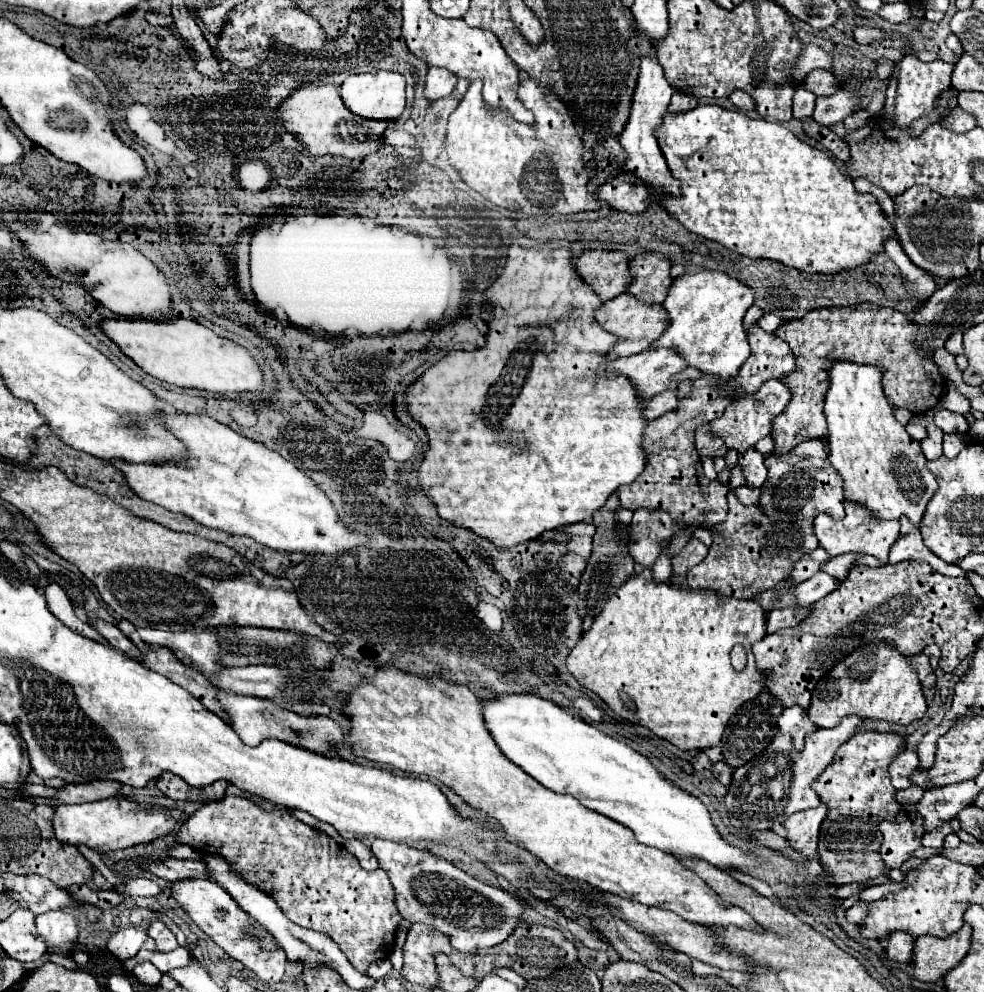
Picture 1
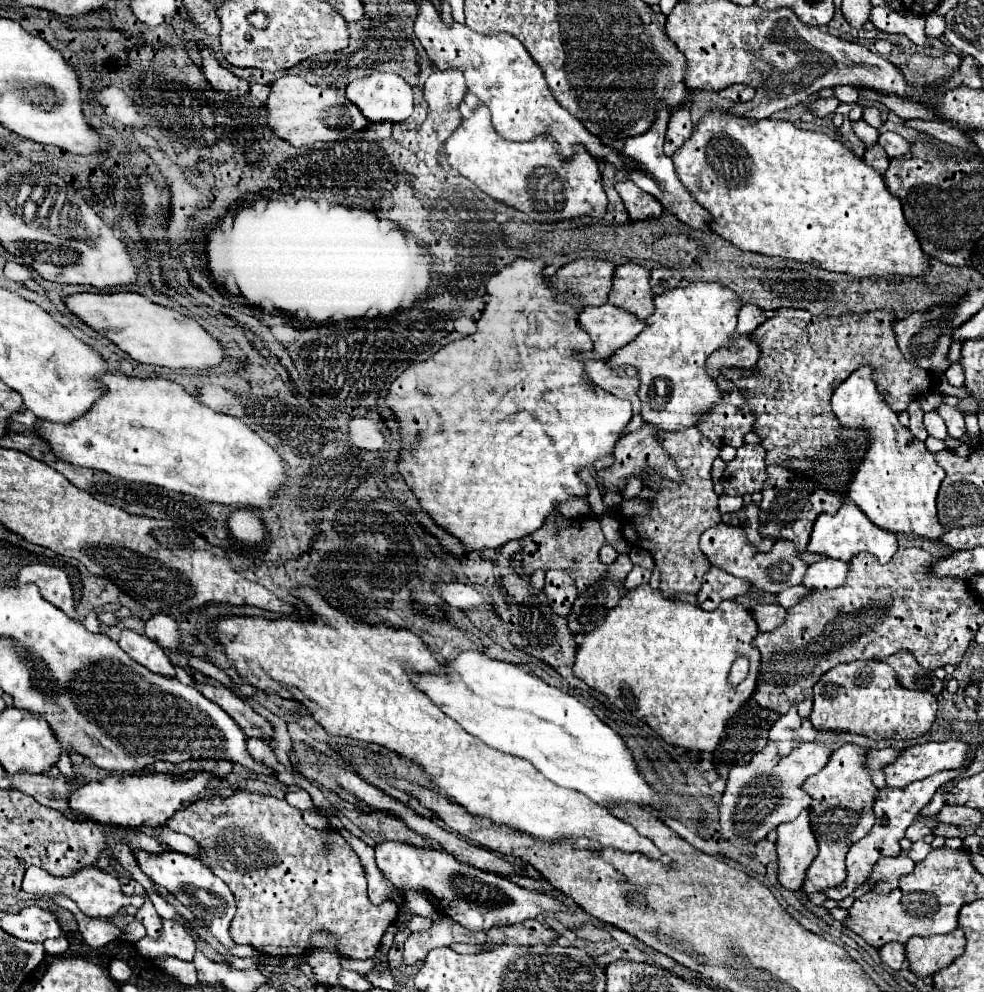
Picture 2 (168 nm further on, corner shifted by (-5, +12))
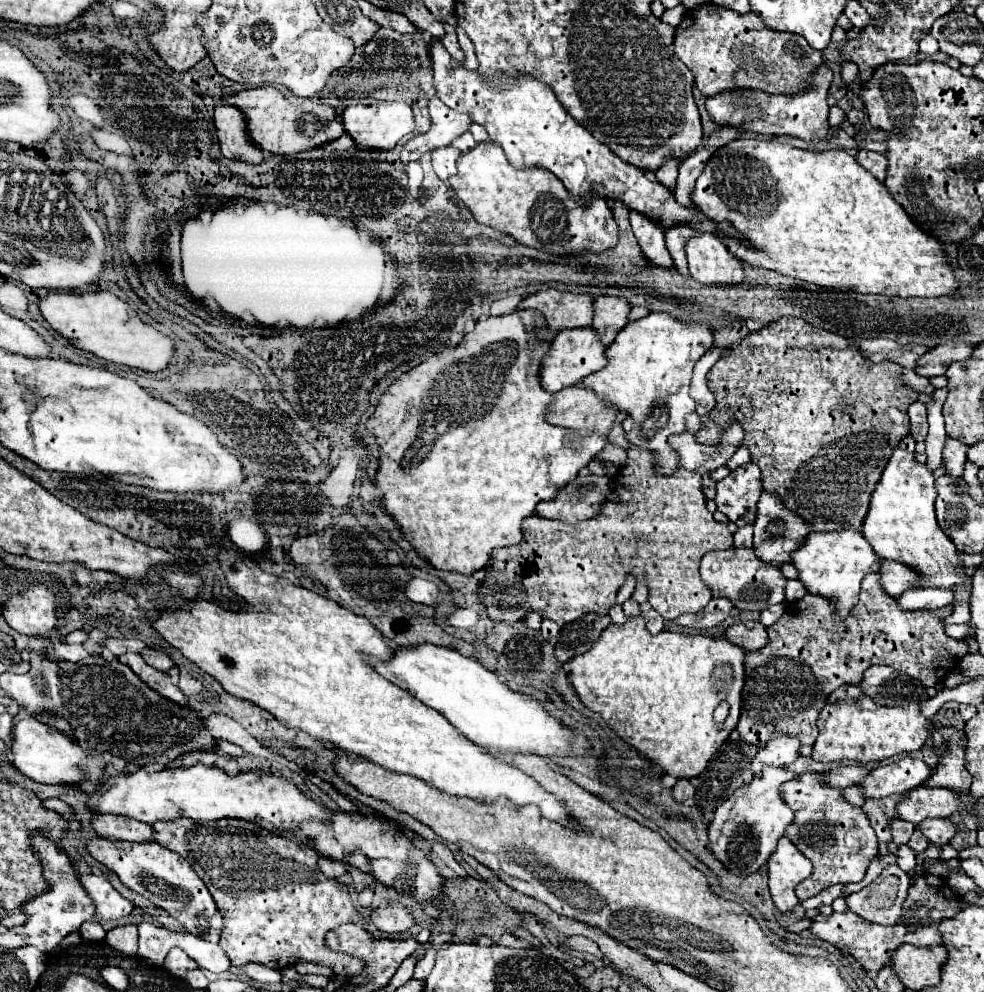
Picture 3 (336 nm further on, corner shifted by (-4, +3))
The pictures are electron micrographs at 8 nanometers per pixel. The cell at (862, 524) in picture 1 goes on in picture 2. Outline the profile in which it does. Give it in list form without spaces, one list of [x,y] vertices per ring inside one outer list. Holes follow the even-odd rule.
[[[843,503],[843,507],[835,515],[823,513],[815,521],[807,551],[823,555],[823,557],[839,559],[839,561],[845,561],[845,563],[849,563],[849,559],[853,559],[859,553],[871,553],[881,563],[887,563],[895,555],[897,547],[899,547],[897,537],[893,533],[887,533],[887,531],[879,529],[877,525],[871,525],[871,521],[863,515],[863,511],[855,503]]]

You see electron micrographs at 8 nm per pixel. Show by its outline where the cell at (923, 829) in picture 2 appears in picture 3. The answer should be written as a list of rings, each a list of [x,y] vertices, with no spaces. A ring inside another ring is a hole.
[[[904,844],[904,846],[900,846],[900,850],[898,850],[898,860],[896,860],[896,864],[902,868],[902,870],[906,870],[906,872],[912,872],[914,868],[916,868],[916,852],[908,846],[908,844]]]

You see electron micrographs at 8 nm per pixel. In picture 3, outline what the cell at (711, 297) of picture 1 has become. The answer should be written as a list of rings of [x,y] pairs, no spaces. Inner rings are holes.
[[[650,312],[626,324],[606,350],[606,368],[580,382],[580,386],[592,388],[616,408],[628,410],[636,424],[626,438],[656,454],[660,474],[674,474],[674,468],[680,466],[678,454],[668,446],[668,436],[682,434],[686,416],[696,412],[696,400],[688,392],[690,378],[694,364],[712,348],[714,332],[706,322],[682,322],[668,312]]]

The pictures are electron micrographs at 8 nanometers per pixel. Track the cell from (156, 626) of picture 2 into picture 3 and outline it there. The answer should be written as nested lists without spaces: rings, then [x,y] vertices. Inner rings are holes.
[[[106,638],[104,646],[114,654],[114,656],[124,656],[126,652],[142,652],[148,646],[142,640],[132,640],[132,638]]]

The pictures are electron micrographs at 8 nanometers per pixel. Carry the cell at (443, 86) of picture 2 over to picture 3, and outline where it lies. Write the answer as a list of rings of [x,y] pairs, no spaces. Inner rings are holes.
[[[436,96],[428,102],[428,110],[430,110],[430,118],[432,118],[430,130],[424,134],[418,134],[414,140],[406,142],[406,146],[400,154],[404,164],[410,160],[418,160],[426,150],[452,144],[460,134],[464,134],[468,130],[470,122],[472,122],[468,114],[450,110]]]

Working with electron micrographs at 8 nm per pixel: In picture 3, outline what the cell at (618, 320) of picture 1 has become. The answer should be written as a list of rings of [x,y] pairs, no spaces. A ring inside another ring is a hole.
[[[590,326],[560,330],[556,334],[556,338],[552,340],[552,346],[550,346],[550,350],[542,362],[542,370],[540,370],[542,386],[550,392],[558,392],[564,386],[578,384],[588,374],[602,370],[606,366],[606,348],[608,346],[602,344],[602,340],[598,338],[598,332]]]

